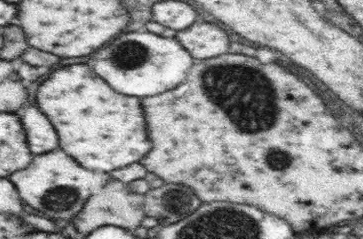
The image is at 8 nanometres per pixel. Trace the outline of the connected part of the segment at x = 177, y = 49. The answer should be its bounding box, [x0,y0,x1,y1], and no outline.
[88,30,194,98]

